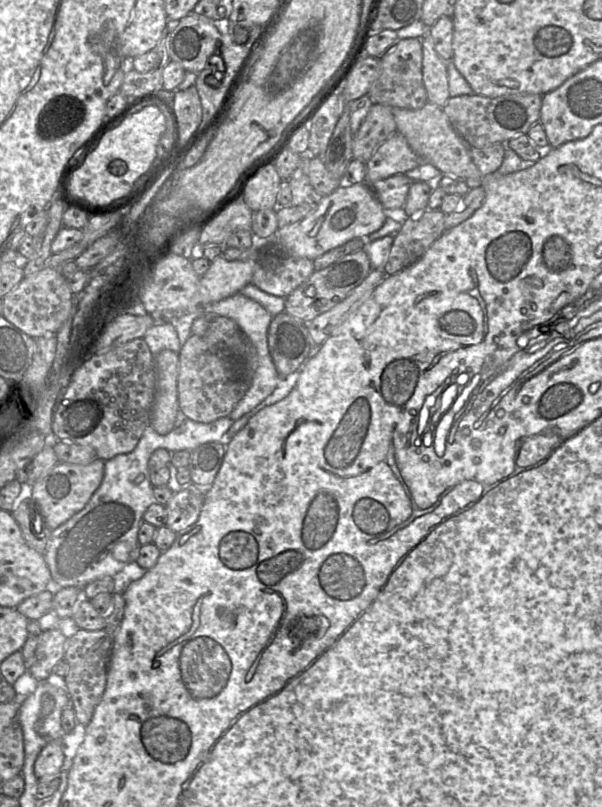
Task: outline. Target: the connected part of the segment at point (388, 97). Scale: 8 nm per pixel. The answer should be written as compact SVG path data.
M419 38L399 39L381 57L379 77L371 85L368 96L373 104L383 104L390 107L398 107L408 110L422 108L427 102L427 91L422 76L422 43Z

